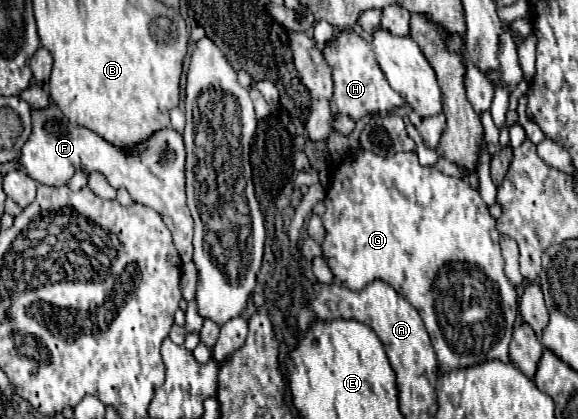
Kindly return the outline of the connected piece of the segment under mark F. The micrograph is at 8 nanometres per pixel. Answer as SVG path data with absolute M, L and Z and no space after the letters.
M56 105L32 111L32 125L34 133L30 135L30 141L26 141L26 145L22 147L20 155L20 165L26 169L26 173L42 185L66 185L78 169L82 169L84 173L100 171L114 189L124 187L128 189L128 193L136 203L156 209L162 215L164 223L170 227L174 235L174 245L182 257L182 285L194 285L194 287L182 287L182 295L186 301L194 299L196 293L196 265L192 261L194 223L186 207L186 195L184 195L182 135L176 129L166 127L154 131L146 141L122 149L108 143L98 133L86 127L70 125L70 121L62 115L62 111Z

